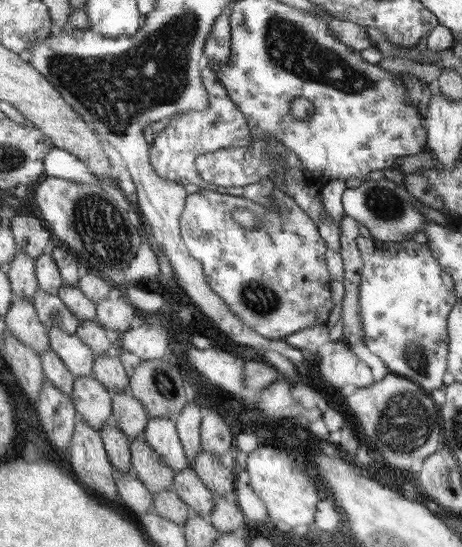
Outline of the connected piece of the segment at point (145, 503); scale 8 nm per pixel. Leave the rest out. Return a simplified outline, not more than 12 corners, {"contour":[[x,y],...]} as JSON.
{"contour":[[134,471],[115,481],[126,510],[139,516],[153,506],[153,494]]}

